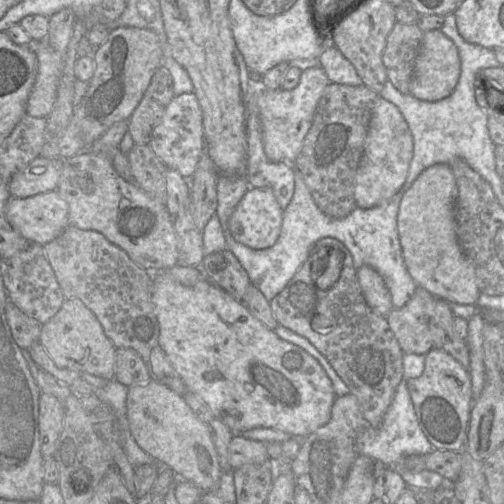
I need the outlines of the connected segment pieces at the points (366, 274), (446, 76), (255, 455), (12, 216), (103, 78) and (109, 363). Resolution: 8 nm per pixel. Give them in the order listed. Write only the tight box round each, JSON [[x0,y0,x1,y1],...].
[[357,265,393,317],[409,29,460,101],[228,435,270,469],[6,189,70,246],[58,27,162,159],[39,299,116,381]]

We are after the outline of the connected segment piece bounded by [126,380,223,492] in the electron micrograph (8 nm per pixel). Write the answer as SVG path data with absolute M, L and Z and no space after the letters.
M149 380L143 385L135 384L128 388L126 407L130 432L142 450L203 492L212 491L218 486L223 471L209 429L191 410L184 397L161 383Z

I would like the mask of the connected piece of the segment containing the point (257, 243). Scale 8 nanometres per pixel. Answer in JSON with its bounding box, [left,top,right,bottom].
[228,187,283,249]

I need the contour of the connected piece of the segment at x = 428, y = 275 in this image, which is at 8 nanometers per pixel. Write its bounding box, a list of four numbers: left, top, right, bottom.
[397,164,481,305]

